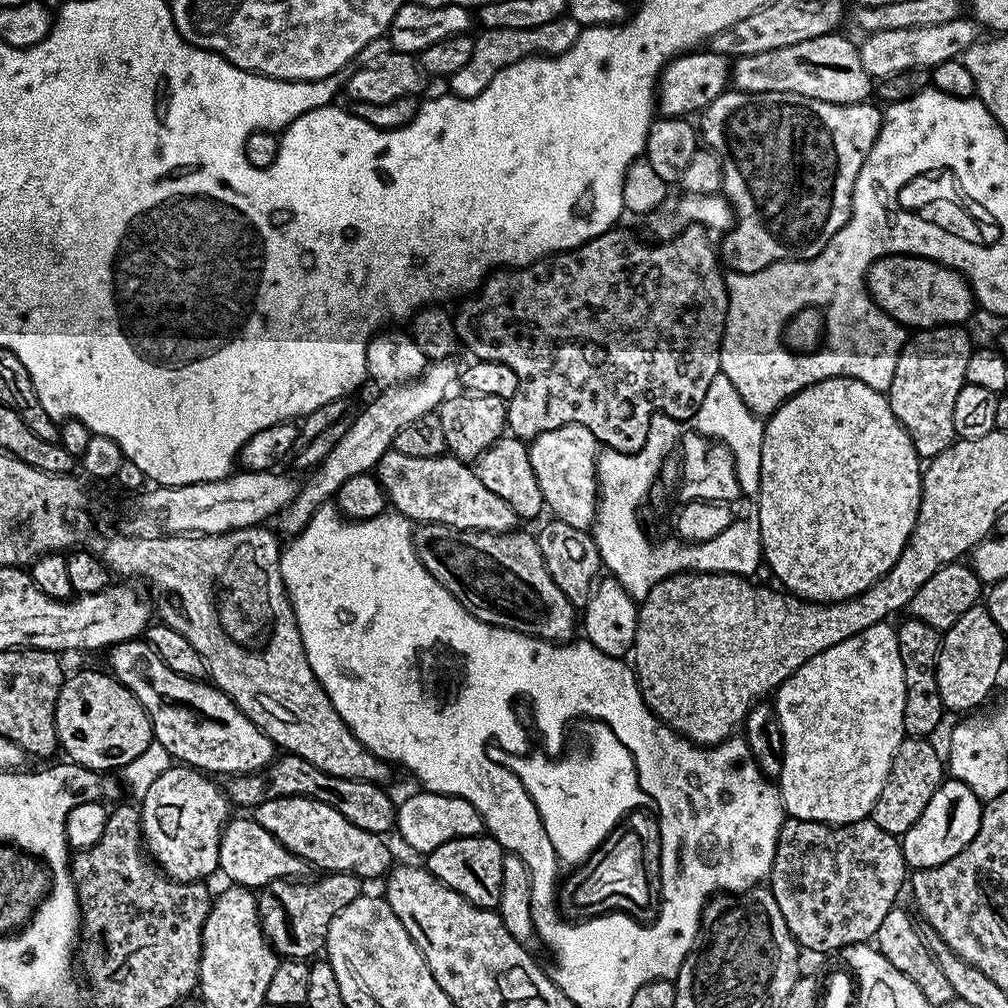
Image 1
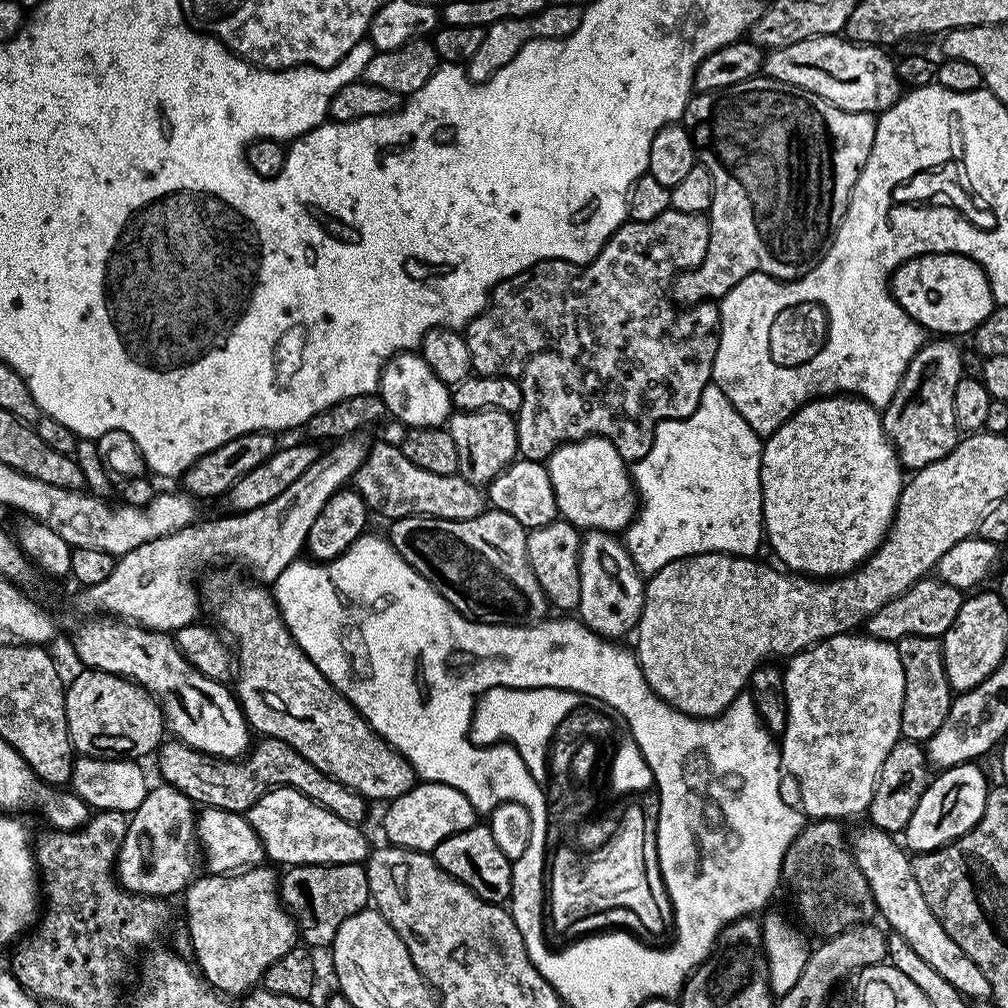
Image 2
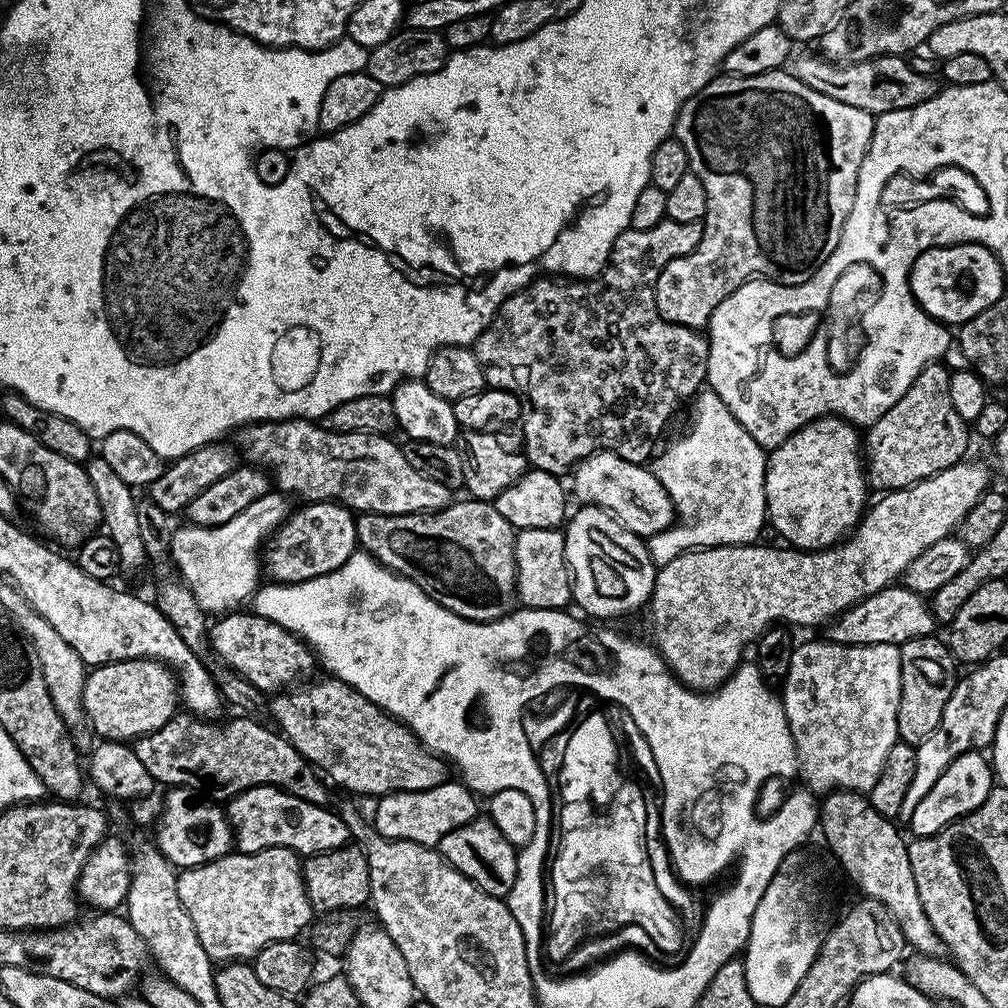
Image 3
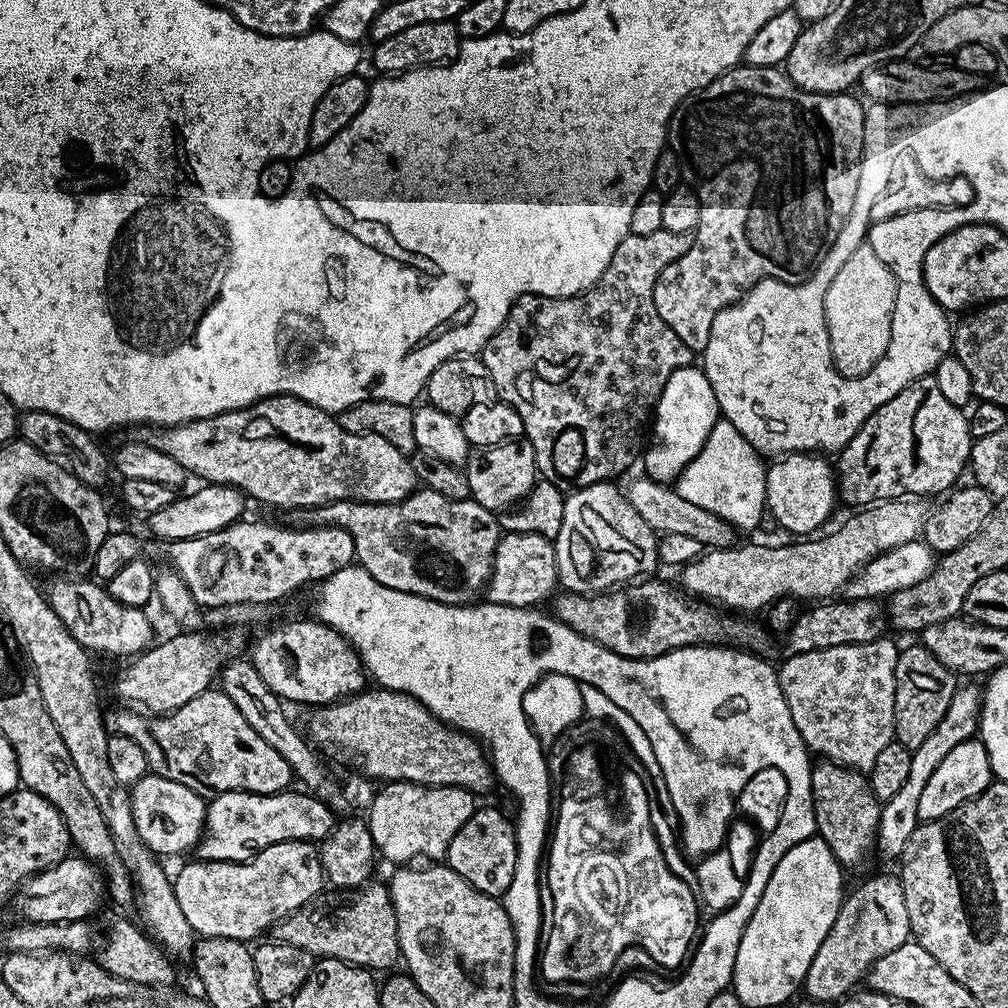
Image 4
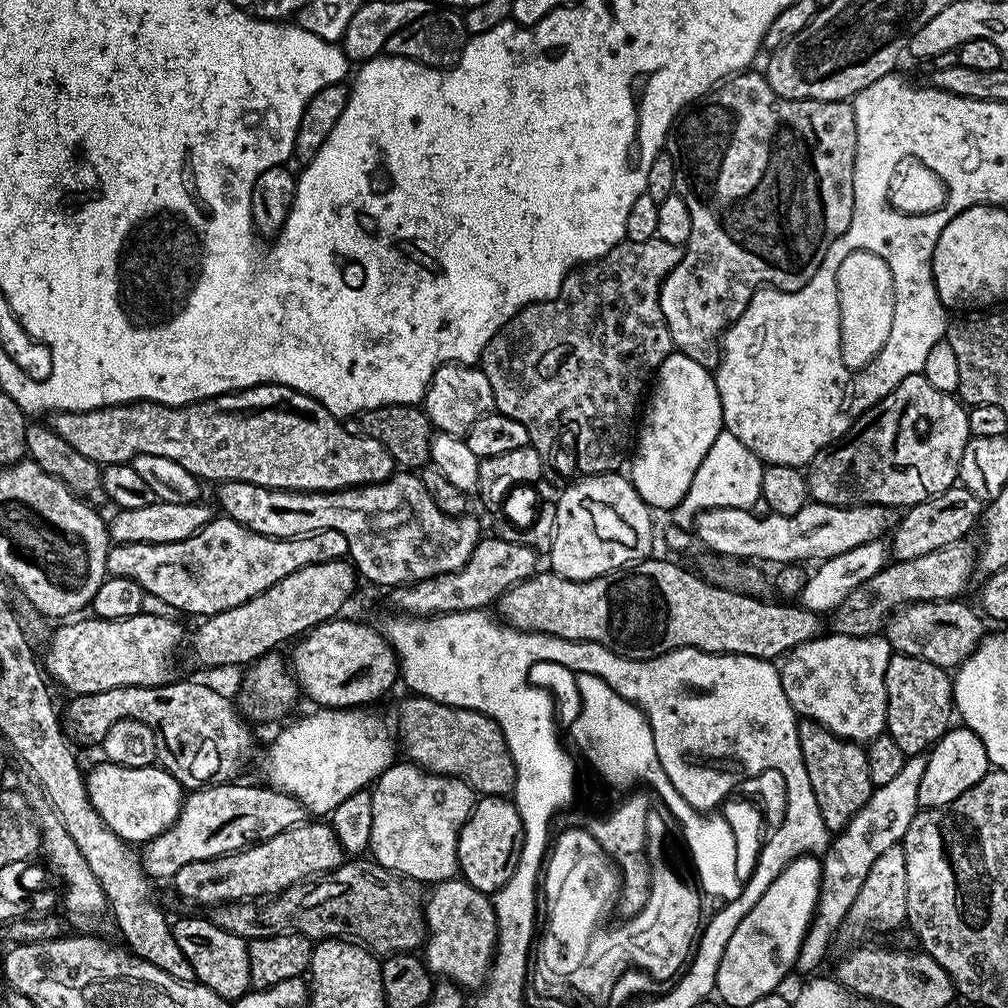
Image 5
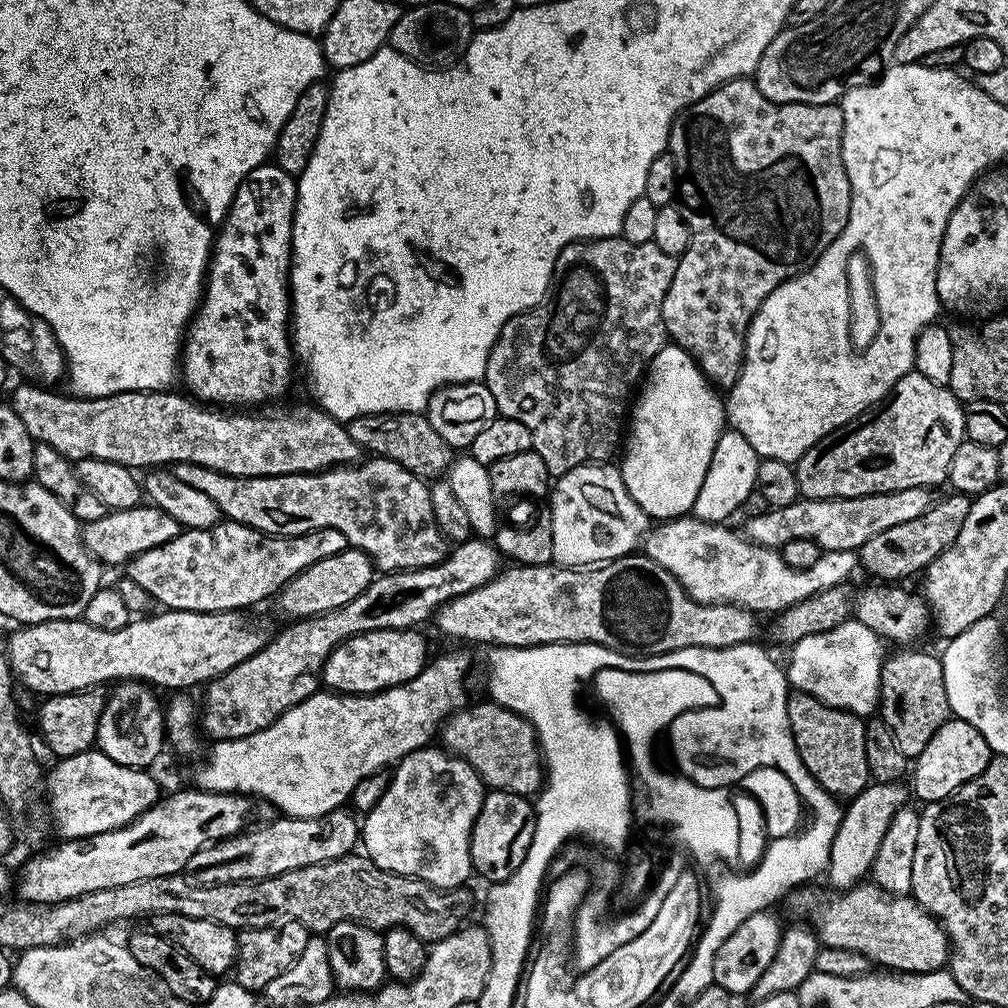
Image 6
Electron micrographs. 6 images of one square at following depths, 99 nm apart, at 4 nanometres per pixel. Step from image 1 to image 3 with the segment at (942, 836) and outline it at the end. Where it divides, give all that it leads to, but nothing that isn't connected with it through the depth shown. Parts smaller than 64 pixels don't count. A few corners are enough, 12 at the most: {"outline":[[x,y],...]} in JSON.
{"outline":[[967,752],[930,786],[910,821],[919,838],[938,834],[992,793],[994,769]]}

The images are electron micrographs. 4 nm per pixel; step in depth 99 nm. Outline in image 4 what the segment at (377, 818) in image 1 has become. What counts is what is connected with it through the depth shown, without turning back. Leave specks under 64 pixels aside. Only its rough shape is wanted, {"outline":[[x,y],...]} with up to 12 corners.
{"outline":[[221,690],[104,716],[157,776],[201,794],[293,787]]}

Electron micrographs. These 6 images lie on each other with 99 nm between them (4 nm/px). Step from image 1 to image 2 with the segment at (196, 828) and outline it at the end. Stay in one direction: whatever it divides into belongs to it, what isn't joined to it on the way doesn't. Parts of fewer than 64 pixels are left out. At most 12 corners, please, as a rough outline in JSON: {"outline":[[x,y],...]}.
{"outline":[[165,783],[129,817],[115,873],[157,898],[196,876],[196,810]]}

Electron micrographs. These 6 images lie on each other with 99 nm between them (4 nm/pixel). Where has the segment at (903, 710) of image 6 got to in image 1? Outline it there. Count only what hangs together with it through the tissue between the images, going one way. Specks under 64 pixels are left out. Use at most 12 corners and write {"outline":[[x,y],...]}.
{"outline":[[896,628],[906,678],[904,730],[928,738],[946,709],[938,694],[941,633]]}

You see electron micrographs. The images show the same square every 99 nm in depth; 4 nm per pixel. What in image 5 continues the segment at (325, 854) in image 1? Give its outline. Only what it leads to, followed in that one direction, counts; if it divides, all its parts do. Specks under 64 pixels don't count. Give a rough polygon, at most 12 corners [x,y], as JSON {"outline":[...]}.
{"outline":[[210,784],[143,845],[149,877],[305,823],[289,792]]}

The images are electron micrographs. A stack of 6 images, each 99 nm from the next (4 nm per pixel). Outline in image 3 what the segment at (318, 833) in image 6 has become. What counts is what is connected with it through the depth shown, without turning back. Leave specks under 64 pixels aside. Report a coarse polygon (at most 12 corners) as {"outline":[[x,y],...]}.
{"outline":[[292,848],[183,869],[213,962],[251,961],[314,920]]}

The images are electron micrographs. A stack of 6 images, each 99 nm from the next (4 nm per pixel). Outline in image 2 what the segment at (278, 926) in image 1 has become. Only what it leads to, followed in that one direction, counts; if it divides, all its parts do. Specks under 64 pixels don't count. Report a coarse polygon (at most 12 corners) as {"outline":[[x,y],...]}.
{"outline":[[293,864],[280,901],[312,950],[369,907],[364,864]]}

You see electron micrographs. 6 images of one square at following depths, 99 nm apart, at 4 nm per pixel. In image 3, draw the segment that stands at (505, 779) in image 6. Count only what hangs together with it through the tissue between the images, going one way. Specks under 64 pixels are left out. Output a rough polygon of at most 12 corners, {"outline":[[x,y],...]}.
{"outline":[[327,679],[271,701],[275,727],[345,793],[430,790],[449,765]]}

